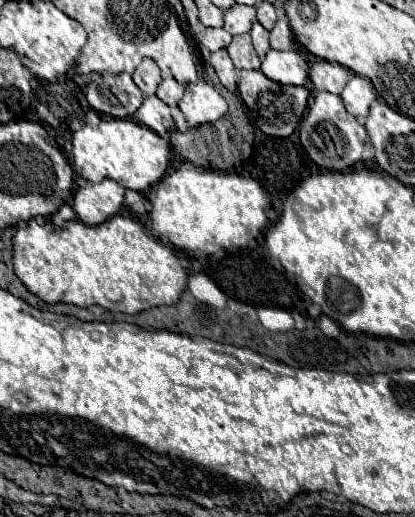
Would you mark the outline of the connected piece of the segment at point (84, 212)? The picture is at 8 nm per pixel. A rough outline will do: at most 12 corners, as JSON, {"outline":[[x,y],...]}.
{"outline":[[112,179],[88,183],[74,195],[84,225],[118,215],[124,187]]}

